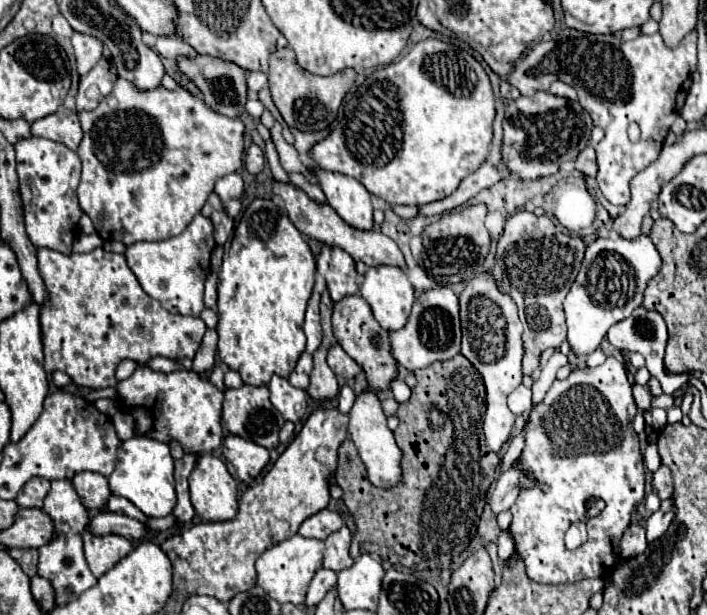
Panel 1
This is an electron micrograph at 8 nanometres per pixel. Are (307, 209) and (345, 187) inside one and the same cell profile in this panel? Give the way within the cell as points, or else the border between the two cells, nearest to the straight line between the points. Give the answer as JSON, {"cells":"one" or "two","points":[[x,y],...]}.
{"cells":"two","points":[[328,205],[349,226],[357,228],[357,230],[370,232],[377,228]]}

